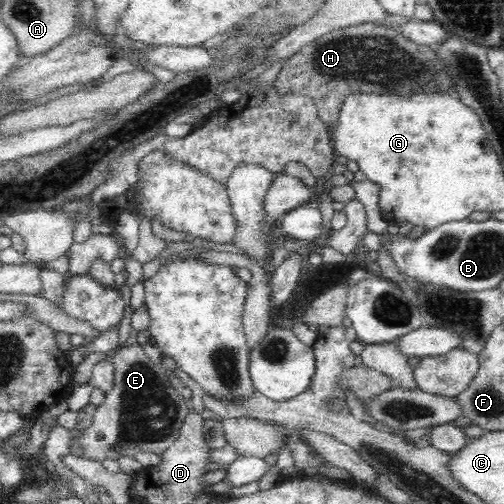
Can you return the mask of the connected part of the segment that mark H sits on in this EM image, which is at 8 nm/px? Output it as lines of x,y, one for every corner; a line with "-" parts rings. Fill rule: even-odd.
380,21
337,29
303,46
284,62
282,72
278,73
277,92
282,93
282,96
286,96
287,93
300,93
302,96
313,97
318,116
330,128
330,132
337,125
339,108
350,93
386,92
386,88
414,88
414,84
418,84
418,88
426,88
426,84
442,84
442,88
446,90
436,92
455,92
455,88
450,88
454,86
454,81
446,75
445,67
442,67
441,60
432,47
408,40
395,26
377,26
376,22

